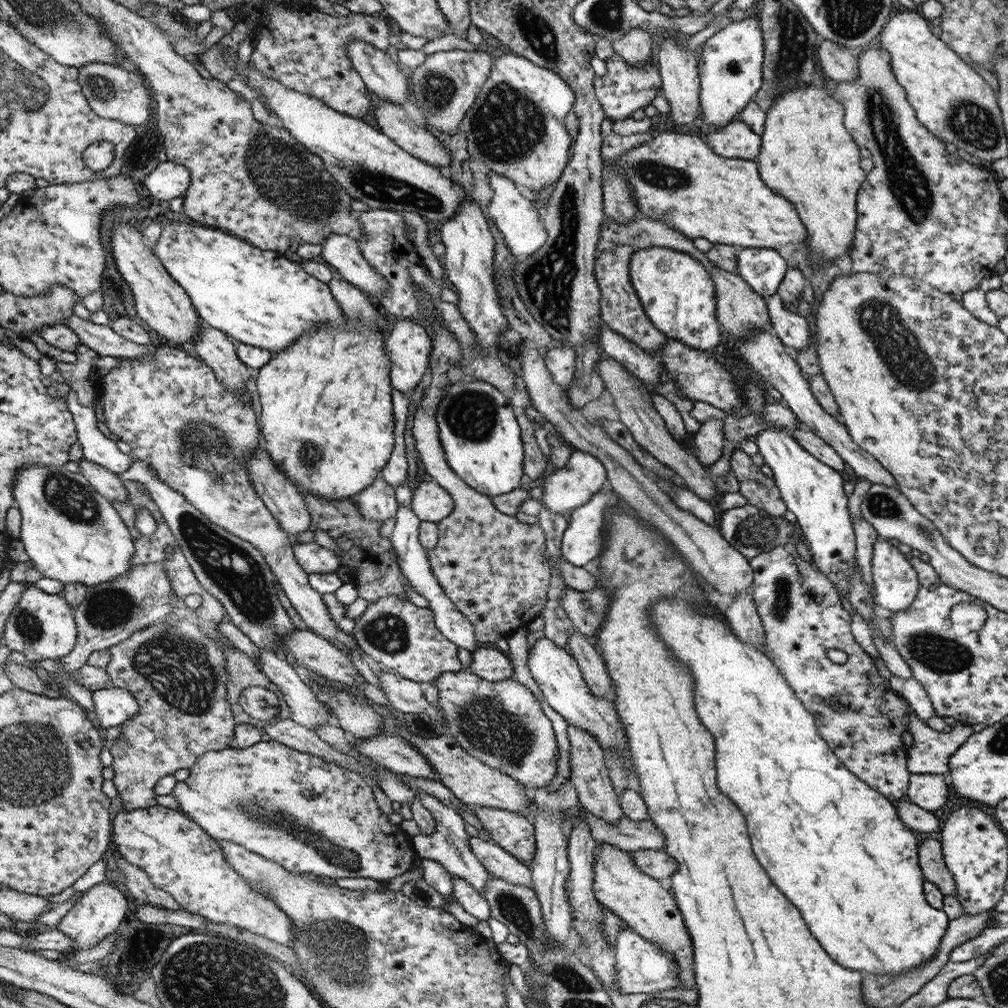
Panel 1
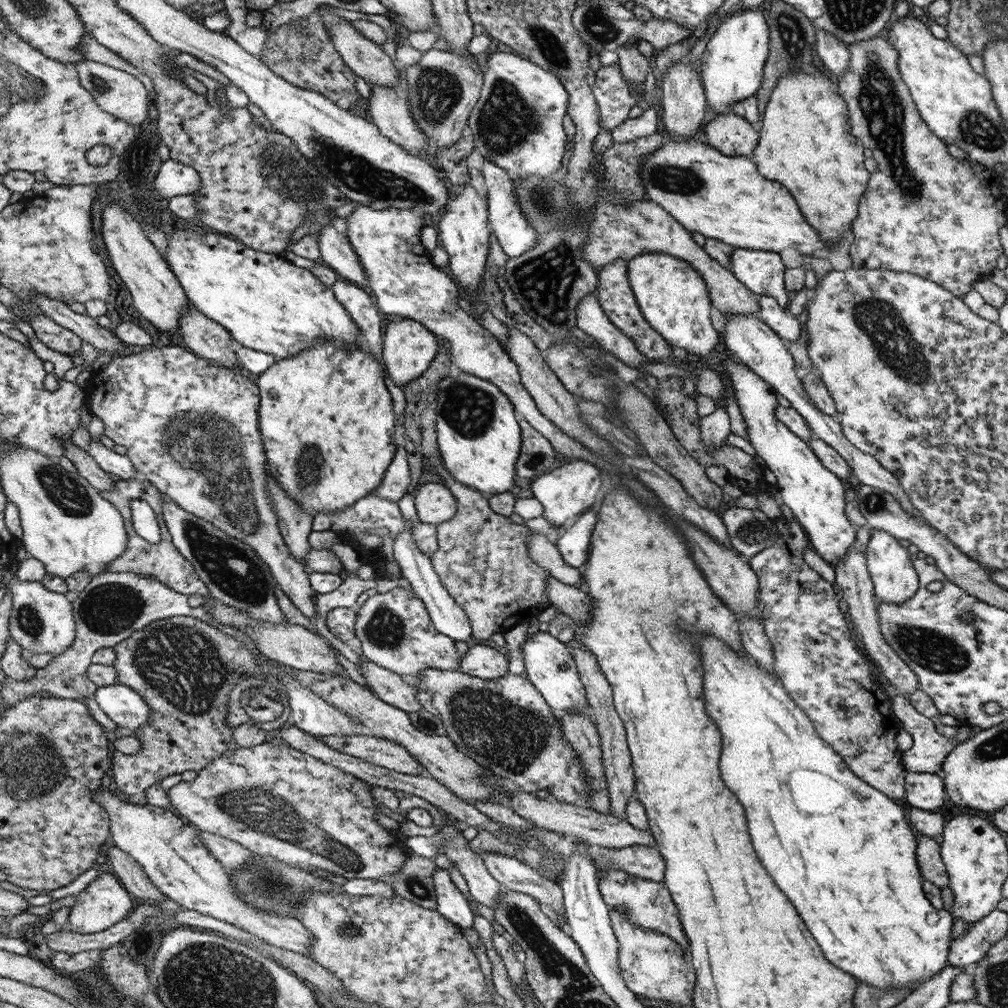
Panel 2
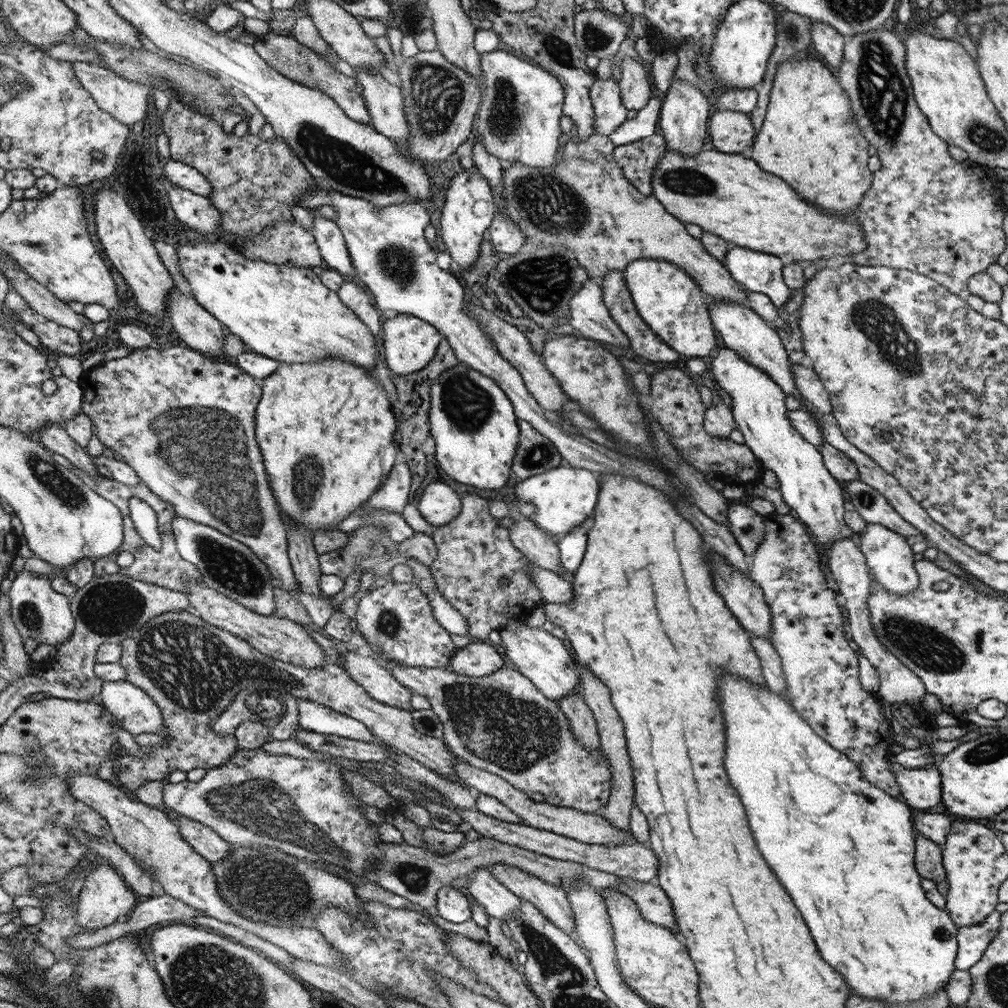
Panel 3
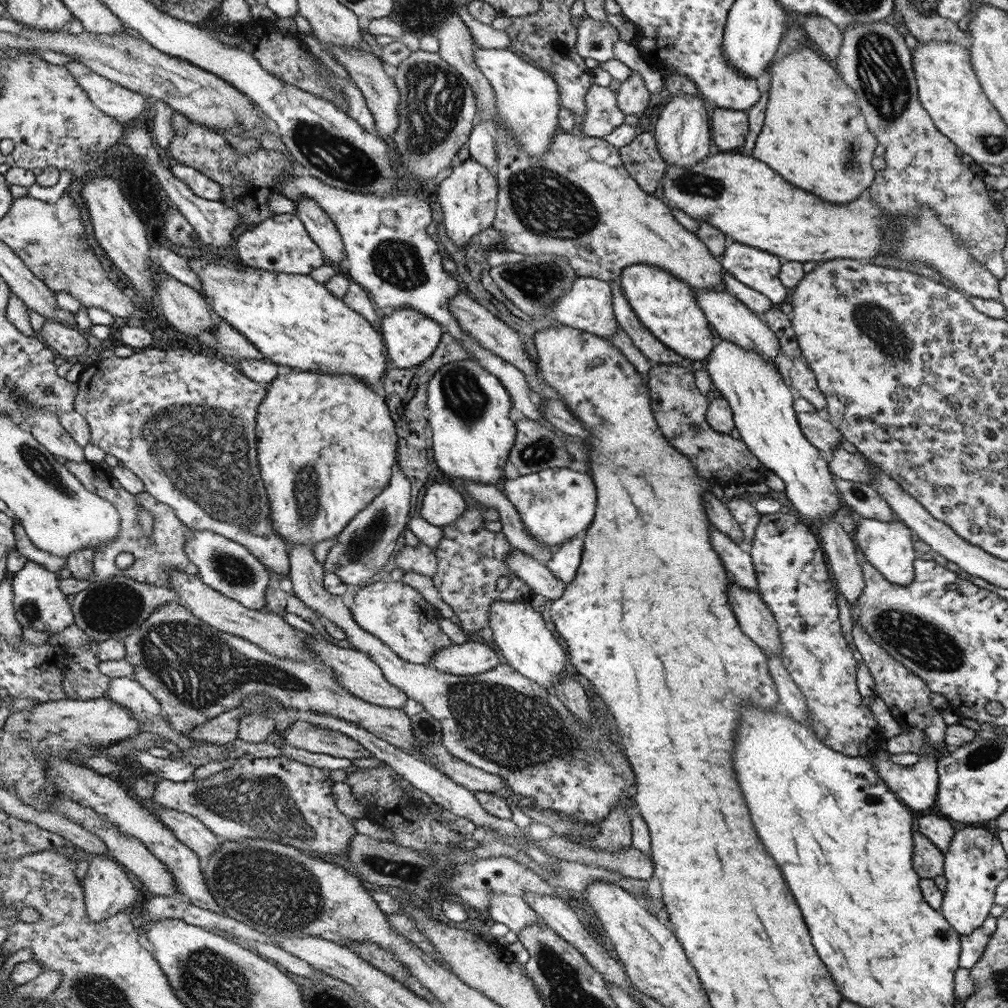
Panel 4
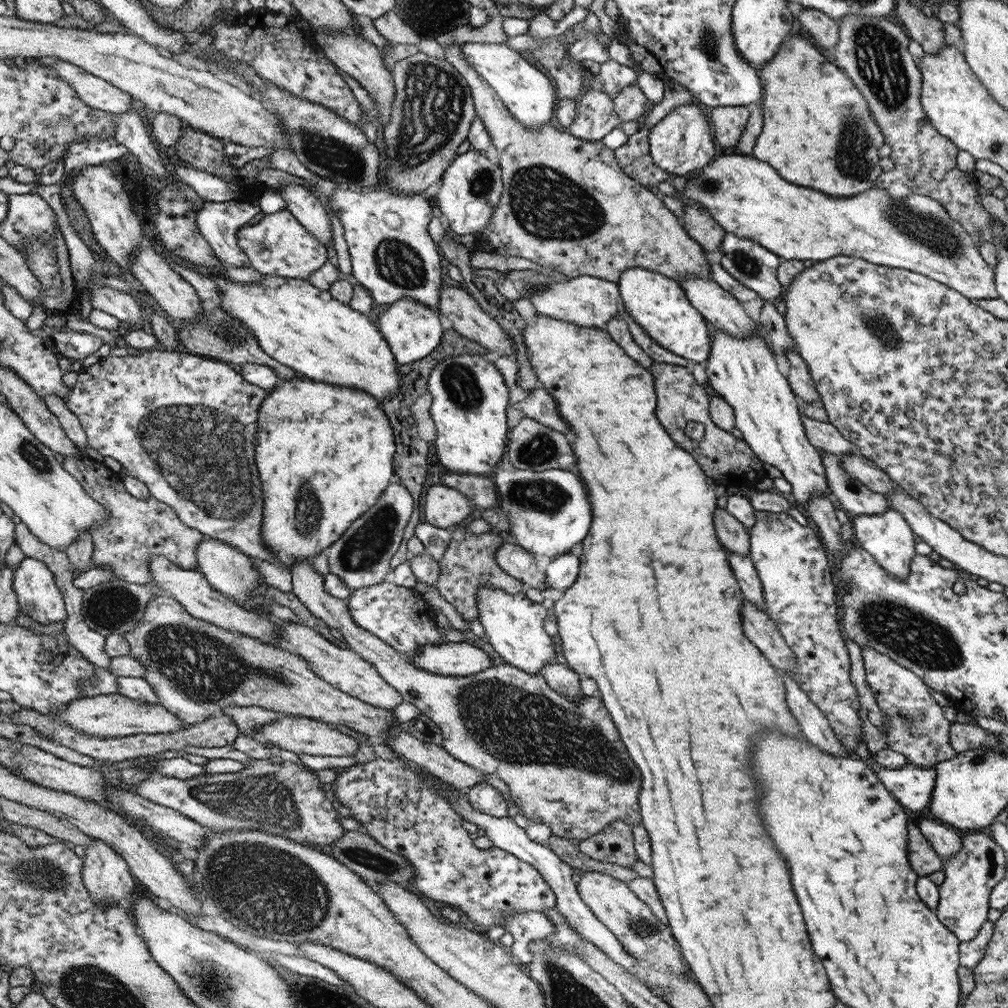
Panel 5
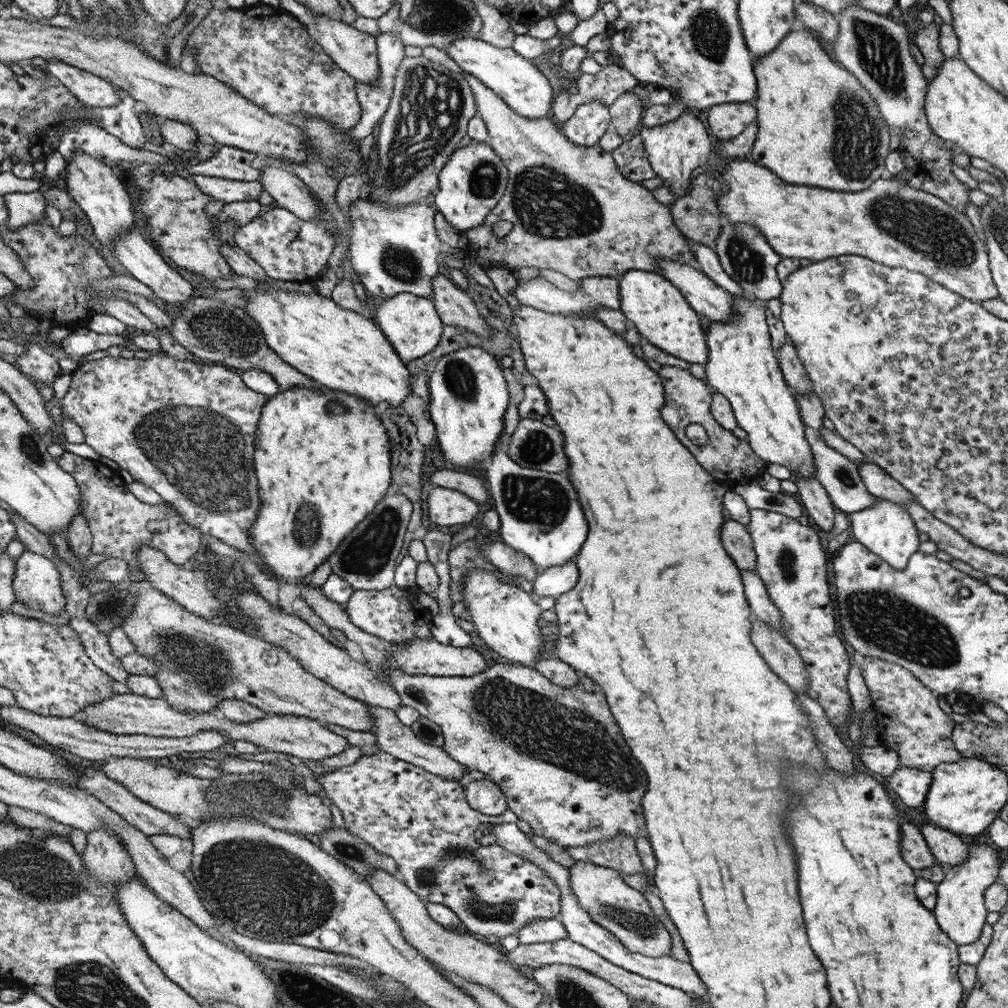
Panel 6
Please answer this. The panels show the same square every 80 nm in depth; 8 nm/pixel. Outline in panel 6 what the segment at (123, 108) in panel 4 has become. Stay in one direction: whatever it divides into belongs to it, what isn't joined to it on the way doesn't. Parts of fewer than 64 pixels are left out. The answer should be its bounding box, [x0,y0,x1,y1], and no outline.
[43,60,121,108]

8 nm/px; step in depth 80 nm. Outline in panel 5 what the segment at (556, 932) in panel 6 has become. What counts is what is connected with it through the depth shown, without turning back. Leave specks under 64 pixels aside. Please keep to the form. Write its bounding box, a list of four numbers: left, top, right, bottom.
[505,910,555,963]

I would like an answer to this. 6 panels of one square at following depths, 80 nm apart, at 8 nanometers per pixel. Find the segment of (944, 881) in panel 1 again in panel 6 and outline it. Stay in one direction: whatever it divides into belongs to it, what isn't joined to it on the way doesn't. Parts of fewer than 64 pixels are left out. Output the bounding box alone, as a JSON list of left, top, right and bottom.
[900,823,938,870]

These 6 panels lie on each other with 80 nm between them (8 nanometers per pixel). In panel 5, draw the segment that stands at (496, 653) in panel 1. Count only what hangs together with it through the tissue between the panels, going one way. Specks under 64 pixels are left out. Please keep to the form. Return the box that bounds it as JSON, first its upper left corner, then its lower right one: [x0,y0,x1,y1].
[410,641,493,677]

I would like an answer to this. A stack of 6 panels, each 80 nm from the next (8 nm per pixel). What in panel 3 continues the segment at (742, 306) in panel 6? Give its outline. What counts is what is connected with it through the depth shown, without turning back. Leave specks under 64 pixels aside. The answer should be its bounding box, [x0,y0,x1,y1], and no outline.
[710,344,857,558]

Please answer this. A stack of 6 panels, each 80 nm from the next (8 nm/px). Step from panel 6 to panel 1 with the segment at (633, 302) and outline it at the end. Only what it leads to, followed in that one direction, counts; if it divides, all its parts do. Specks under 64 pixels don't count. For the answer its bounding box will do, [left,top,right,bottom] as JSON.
[630,246,722,351]

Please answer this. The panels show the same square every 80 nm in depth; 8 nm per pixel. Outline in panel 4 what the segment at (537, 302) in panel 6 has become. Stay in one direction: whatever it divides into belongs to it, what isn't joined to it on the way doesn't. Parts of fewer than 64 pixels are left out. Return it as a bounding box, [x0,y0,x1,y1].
[547,277,619,339]

